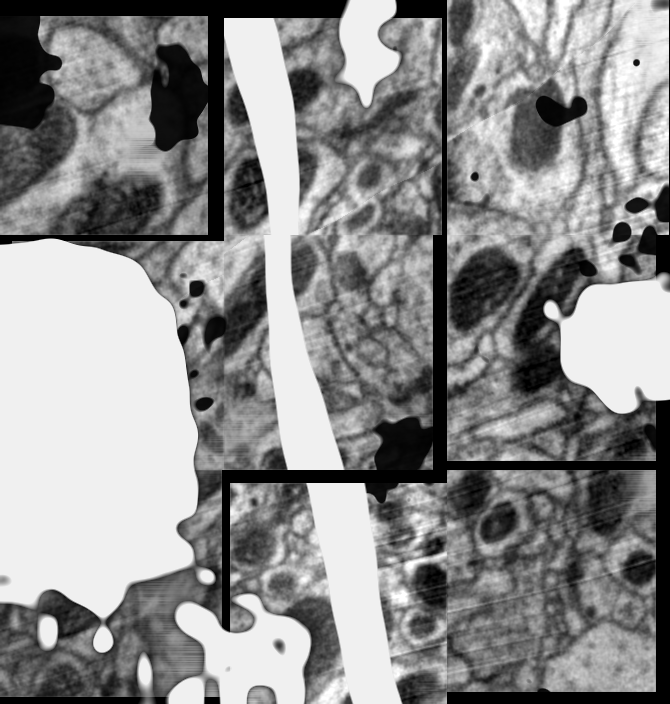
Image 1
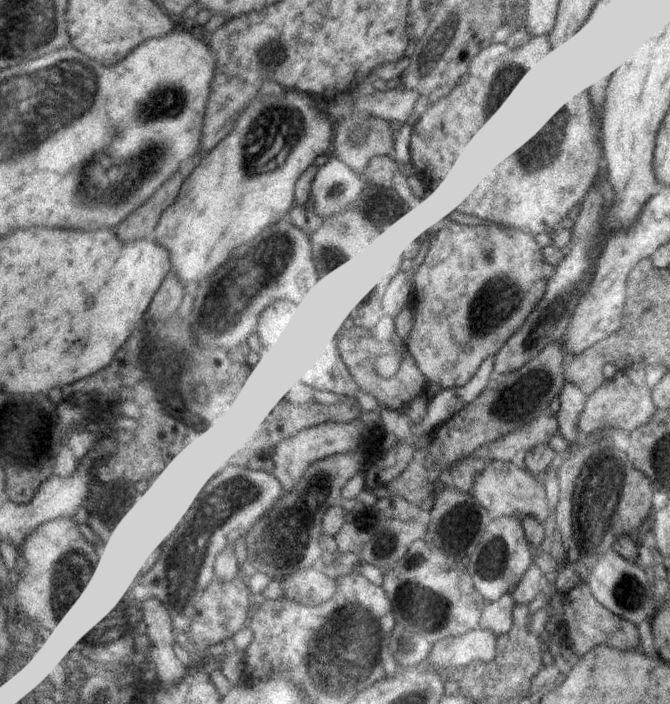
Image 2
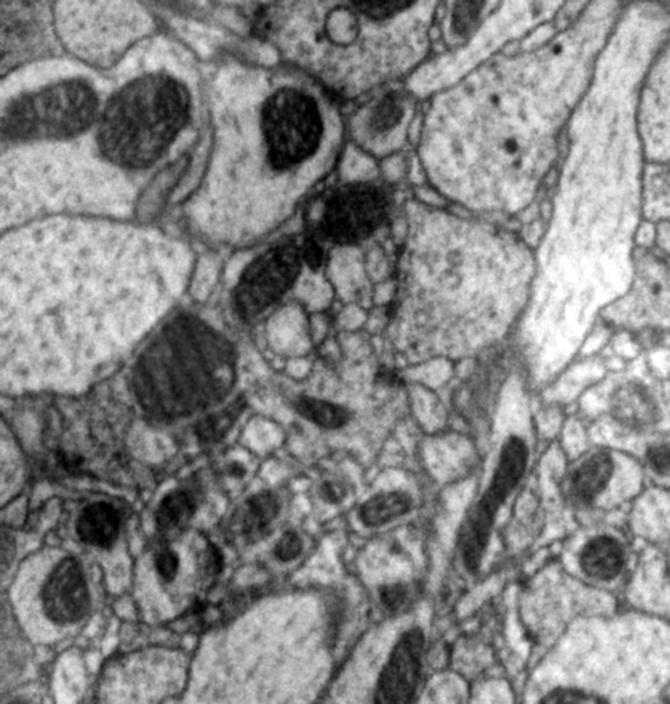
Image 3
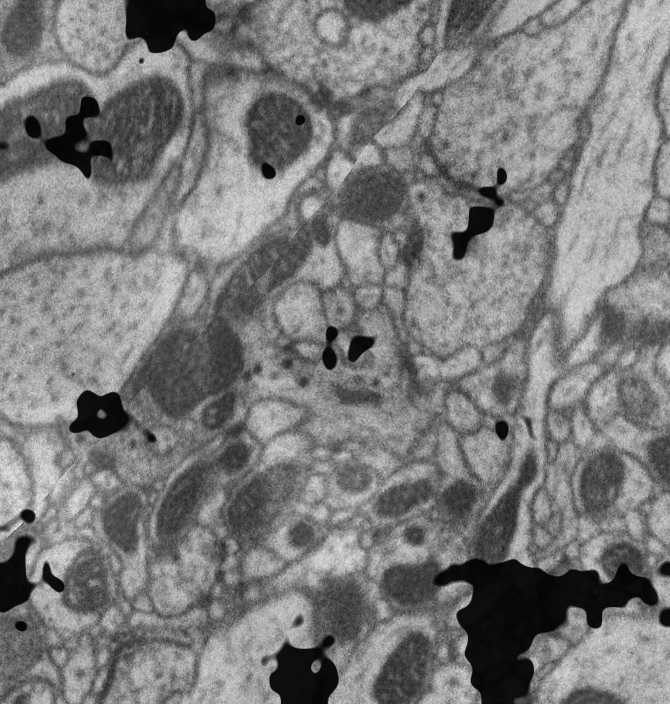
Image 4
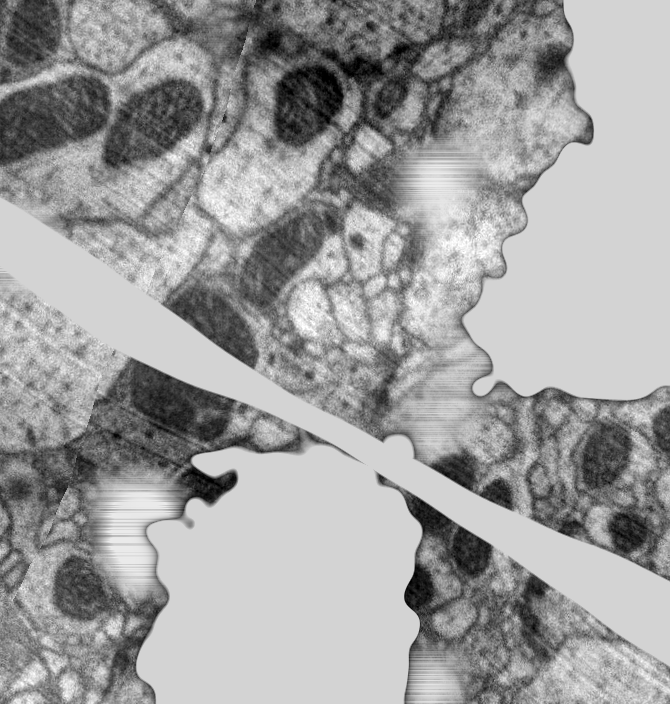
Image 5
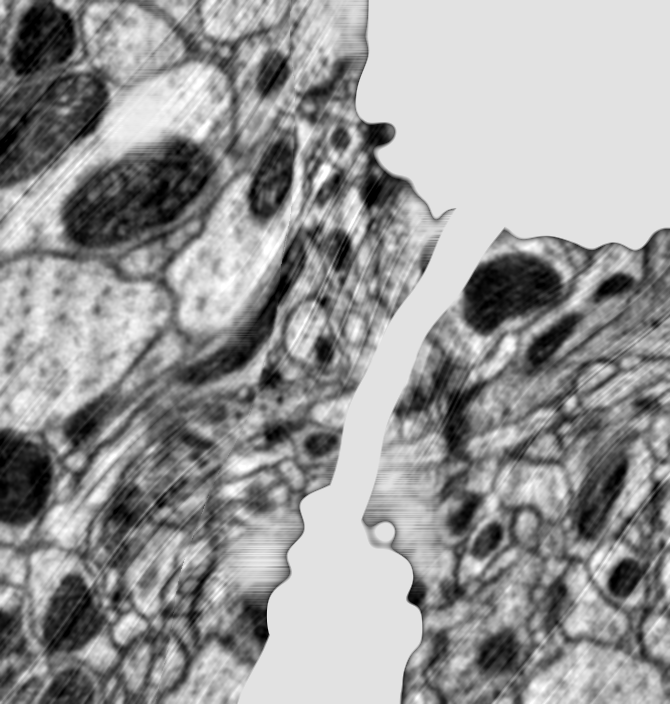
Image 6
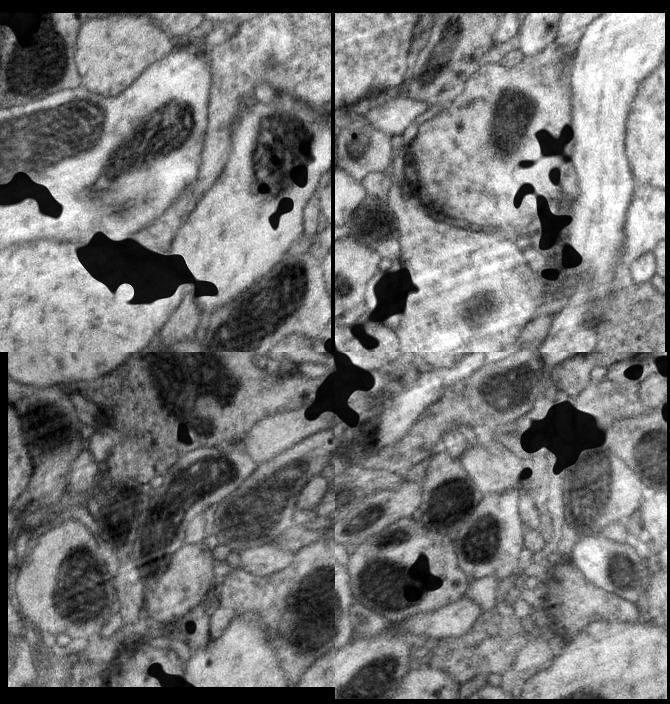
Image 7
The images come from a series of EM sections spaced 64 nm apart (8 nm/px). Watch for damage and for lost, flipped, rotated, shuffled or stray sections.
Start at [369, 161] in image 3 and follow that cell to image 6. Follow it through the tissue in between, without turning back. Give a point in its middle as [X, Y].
[326, 185]

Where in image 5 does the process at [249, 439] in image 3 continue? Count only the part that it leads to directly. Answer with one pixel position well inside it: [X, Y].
[271, 433]

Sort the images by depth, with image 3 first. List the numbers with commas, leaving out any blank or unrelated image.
3, 4, 5, 7, 2, 1, 6

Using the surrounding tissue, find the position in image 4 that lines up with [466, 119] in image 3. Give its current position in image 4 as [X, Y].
[479, 101]

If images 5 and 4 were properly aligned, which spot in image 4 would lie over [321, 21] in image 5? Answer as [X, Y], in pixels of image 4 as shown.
[289, 57]

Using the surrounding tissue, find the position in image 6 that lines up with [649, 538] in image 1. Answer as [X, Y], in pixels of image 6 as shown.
[631, 539]

